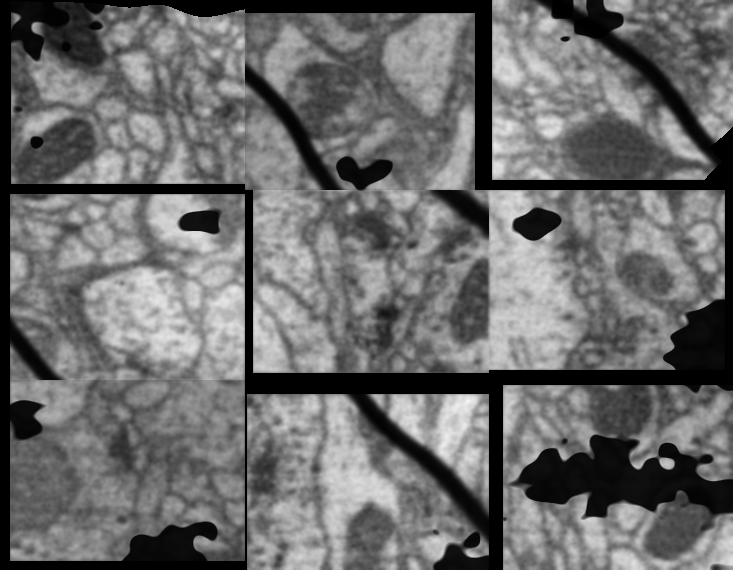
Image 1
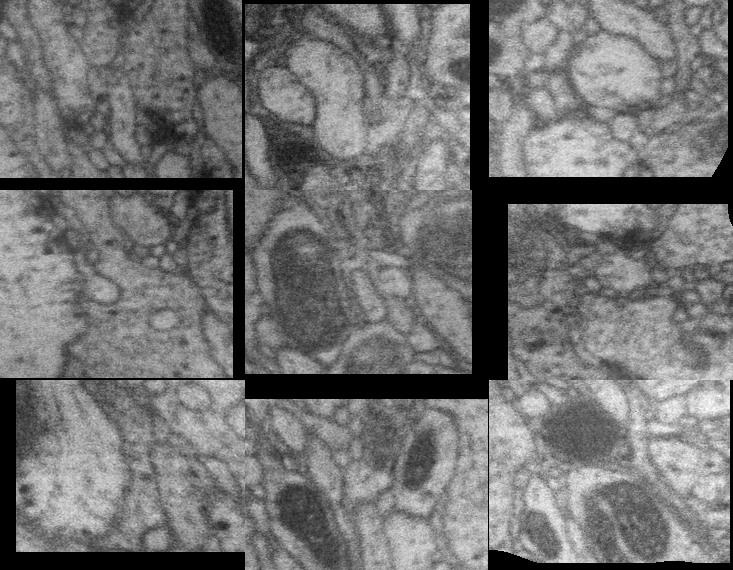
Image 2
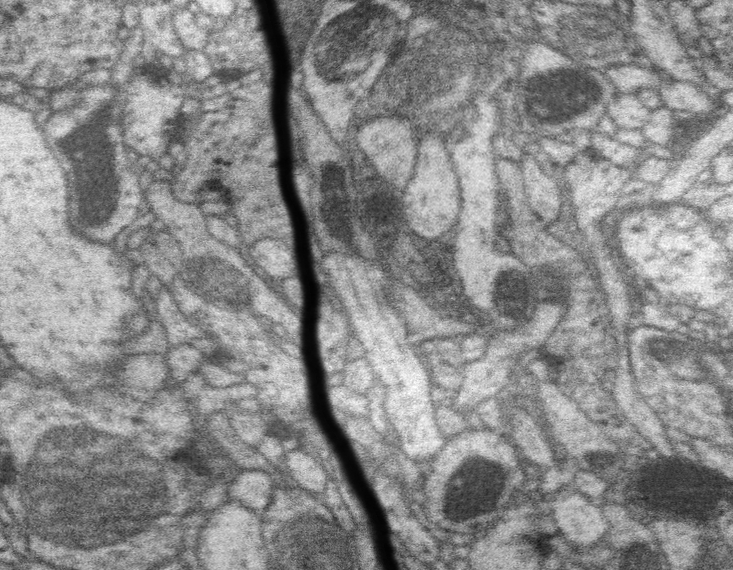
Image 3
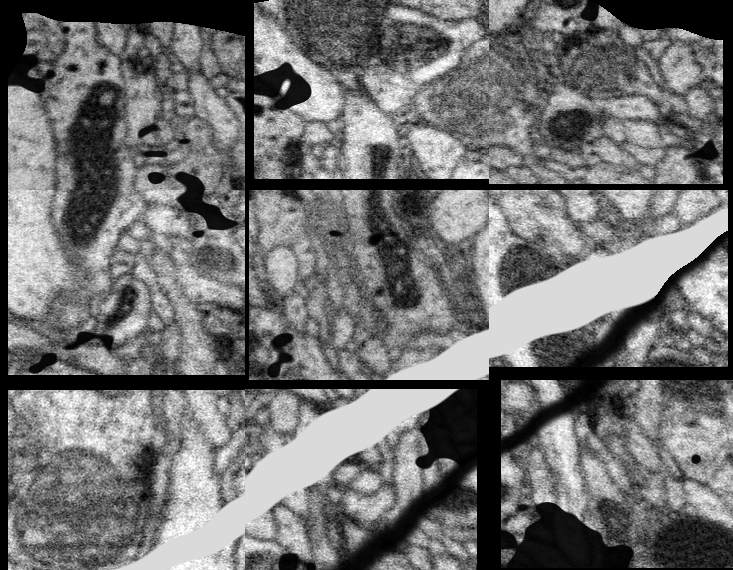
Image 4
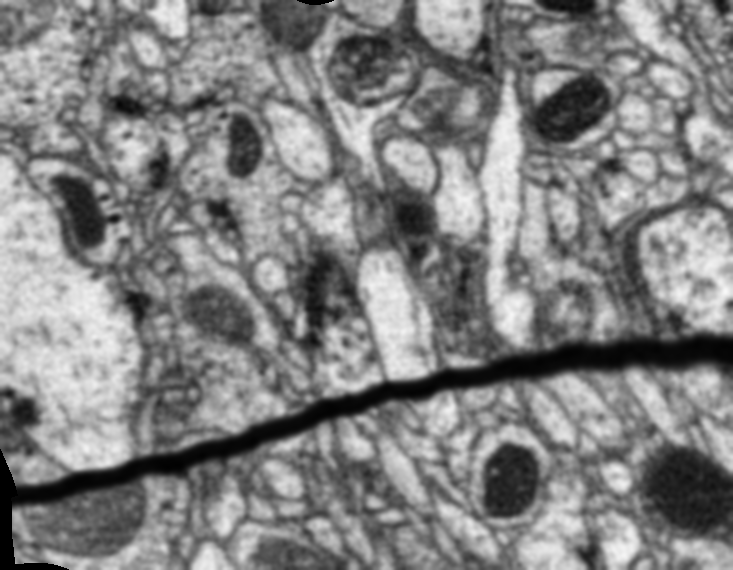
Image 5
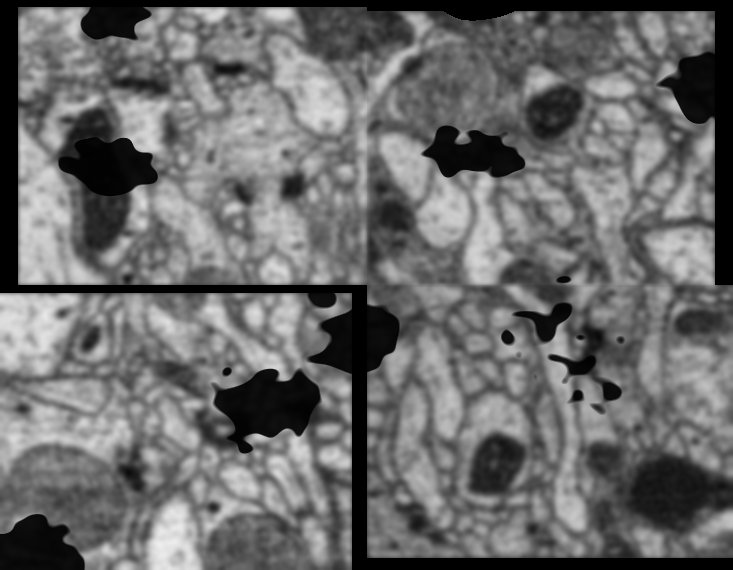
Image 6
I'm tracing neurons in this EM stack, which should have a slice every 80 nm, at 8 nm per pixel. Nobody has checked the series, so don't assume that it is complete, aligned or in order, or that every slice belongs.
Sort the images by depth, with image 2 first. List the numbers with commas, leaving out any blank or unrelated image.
2, 1, 5, 3, 6, 4

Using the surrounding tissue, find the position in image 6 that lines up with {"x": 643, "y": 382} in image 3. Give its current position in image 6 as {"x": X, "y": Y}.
{"x": 665, "y": 358}

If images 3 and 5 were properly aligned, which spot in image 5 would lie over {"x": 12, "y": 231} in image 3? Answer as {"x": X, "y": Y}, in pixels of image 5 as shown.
{"x": 11, "y": 272}

